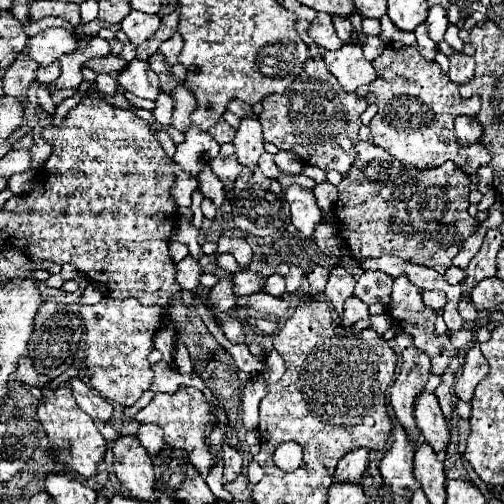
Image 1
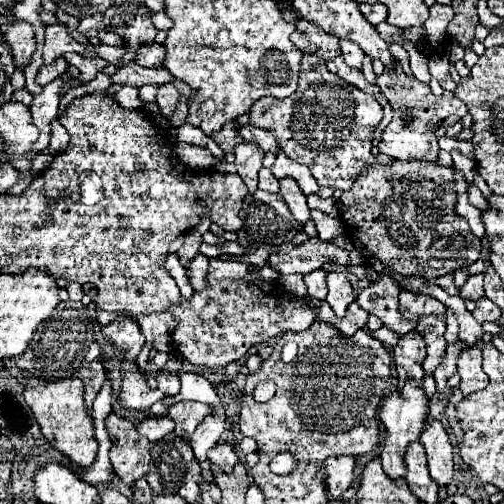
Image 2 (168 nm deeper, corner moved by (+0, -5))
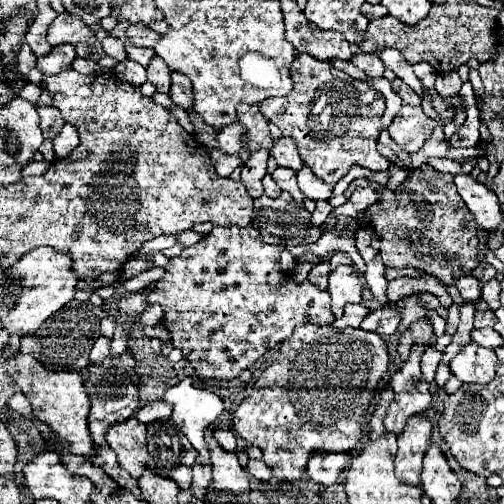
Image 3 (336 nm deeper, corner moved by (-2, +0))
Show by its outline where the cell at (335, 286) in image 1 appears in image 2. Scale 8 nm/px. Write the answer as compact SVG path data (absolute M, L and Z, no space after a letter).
M329 272L327 274L327 288L329 288L329 294L325 300L329 302L329 306L333 308L333 312L339 318L345 316L347 306L355 300L351 282L347 280L347 276L343 272Z

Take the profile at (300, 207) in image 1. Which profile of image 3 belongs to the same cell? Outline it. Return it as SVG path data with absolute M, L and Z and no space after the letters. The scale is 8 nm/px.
M277 167L277 169L271 173L271 177L273 177L275 183L279 185L279 189L287 191L287 193L295 199L295 203L299 205L299 209L305 207L305 205L303 205L303 195L301 195L301 191L299 191L299 187L297 187L297 179L295 179L295 171L293 171L293 169Z

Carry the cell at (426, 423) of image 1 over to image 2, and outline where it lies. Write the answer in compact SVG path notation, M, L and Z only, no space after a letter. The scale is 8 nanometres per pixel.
M429 416L425 422L425 432L419 440L427 452L431 478L439 484L439 488L445 488L453 478L453 446L449 444L445 428Z

